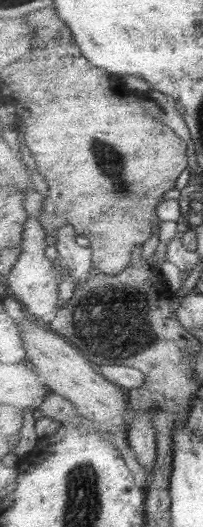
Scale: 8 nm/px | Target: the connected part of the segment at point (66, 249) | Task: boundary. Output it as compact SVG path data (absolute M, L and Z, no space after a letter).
M64 224L54 236L57 239L56 249L61 258L61 265L66 265L76 279L76 285L82 285L90 279L90 269L93 265L94 248L80 246L76 243L76 229L72 224Z

